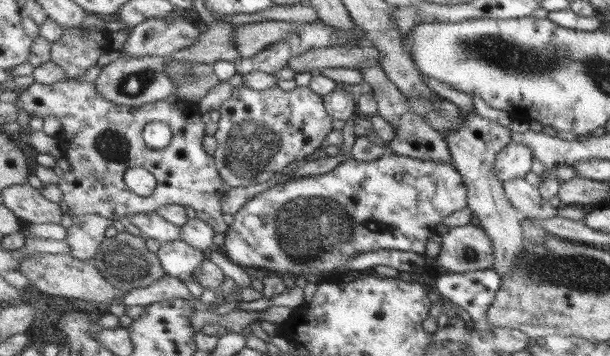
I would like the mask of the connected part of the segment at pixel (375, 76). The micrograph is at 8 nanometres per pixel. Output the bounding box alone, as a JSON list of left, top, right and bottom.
[362,64,453,163]

